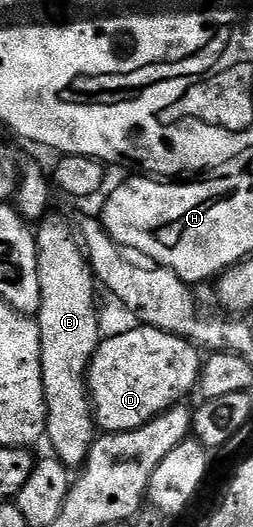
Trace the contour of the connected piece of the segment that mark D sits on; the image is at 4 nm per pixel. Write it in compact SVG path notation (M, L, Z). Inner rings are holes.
M133 325L122 335L102 338L87 376L98 428L112 433L145 427L156 415L178 406L192 391L194 394L198 390L202 362L202 352L189 340L154 327Z

